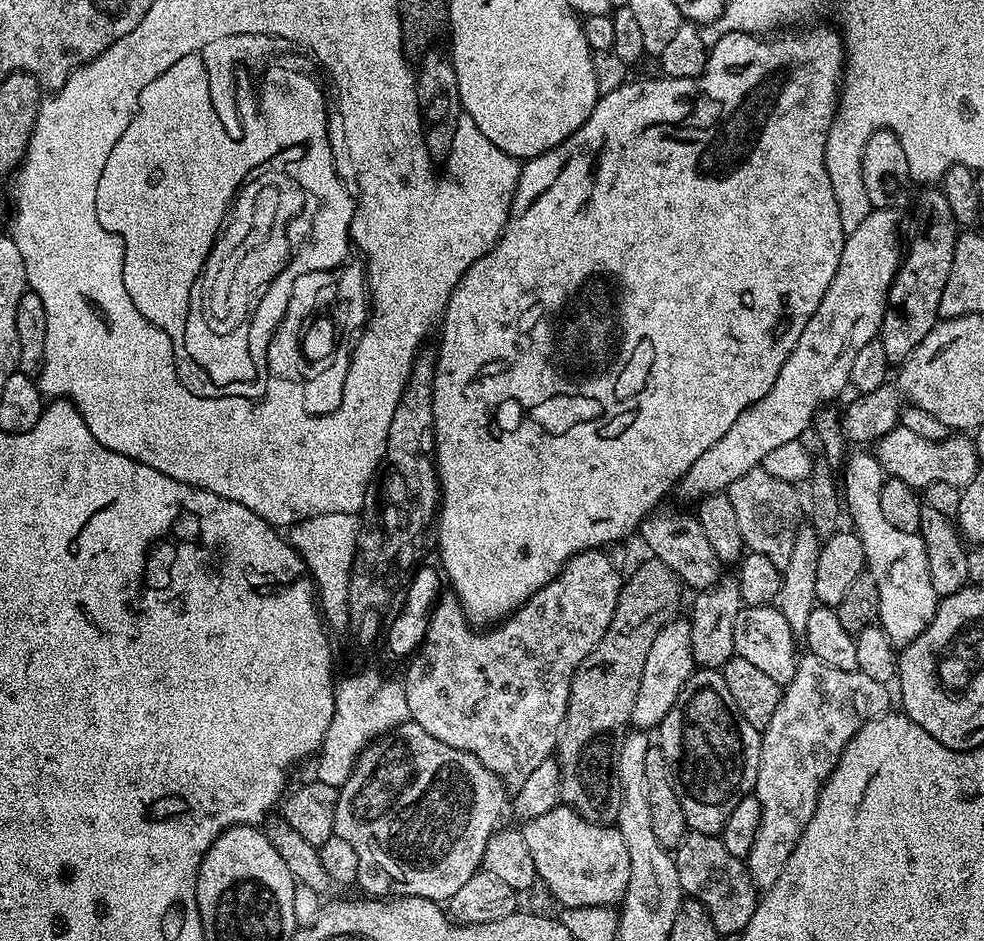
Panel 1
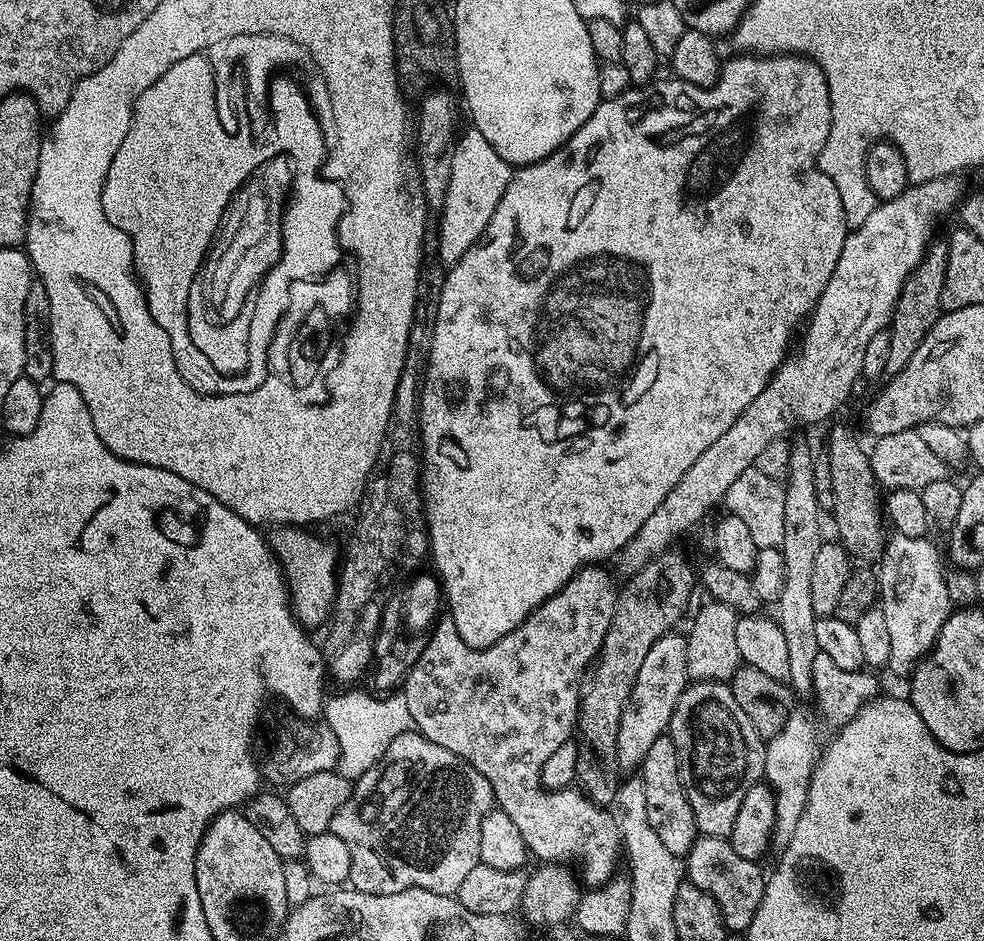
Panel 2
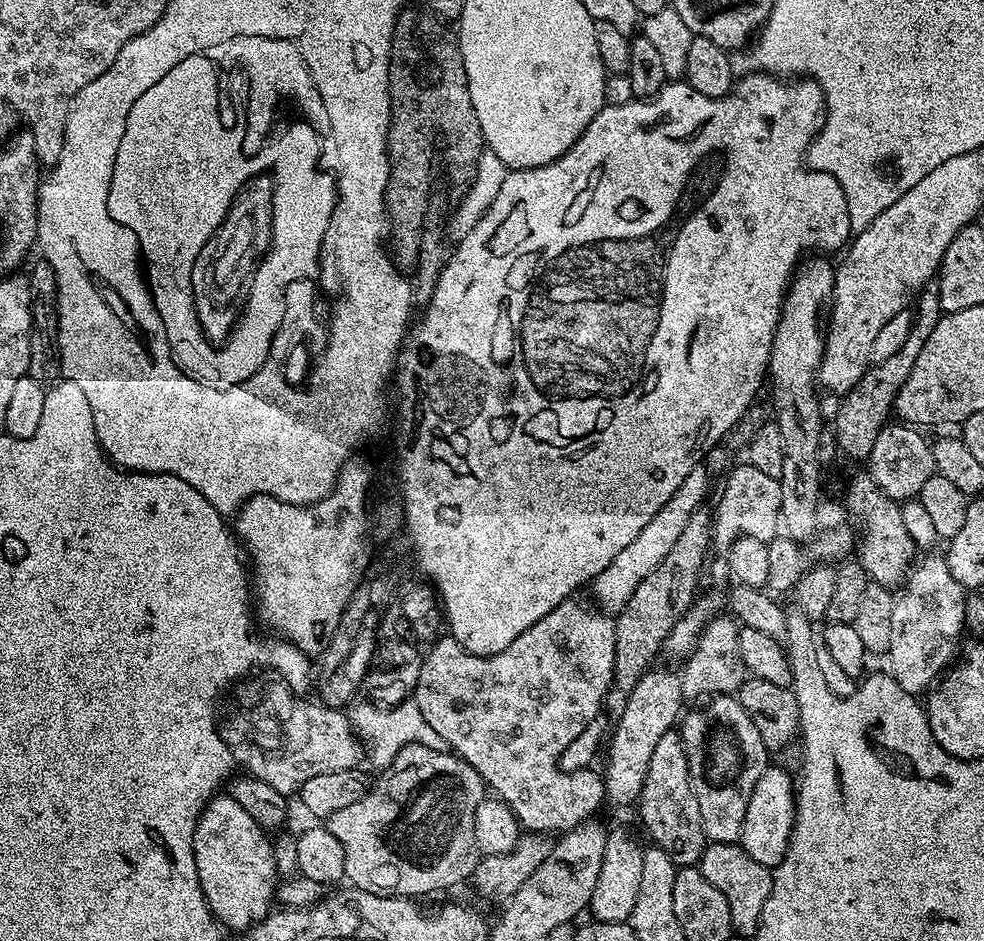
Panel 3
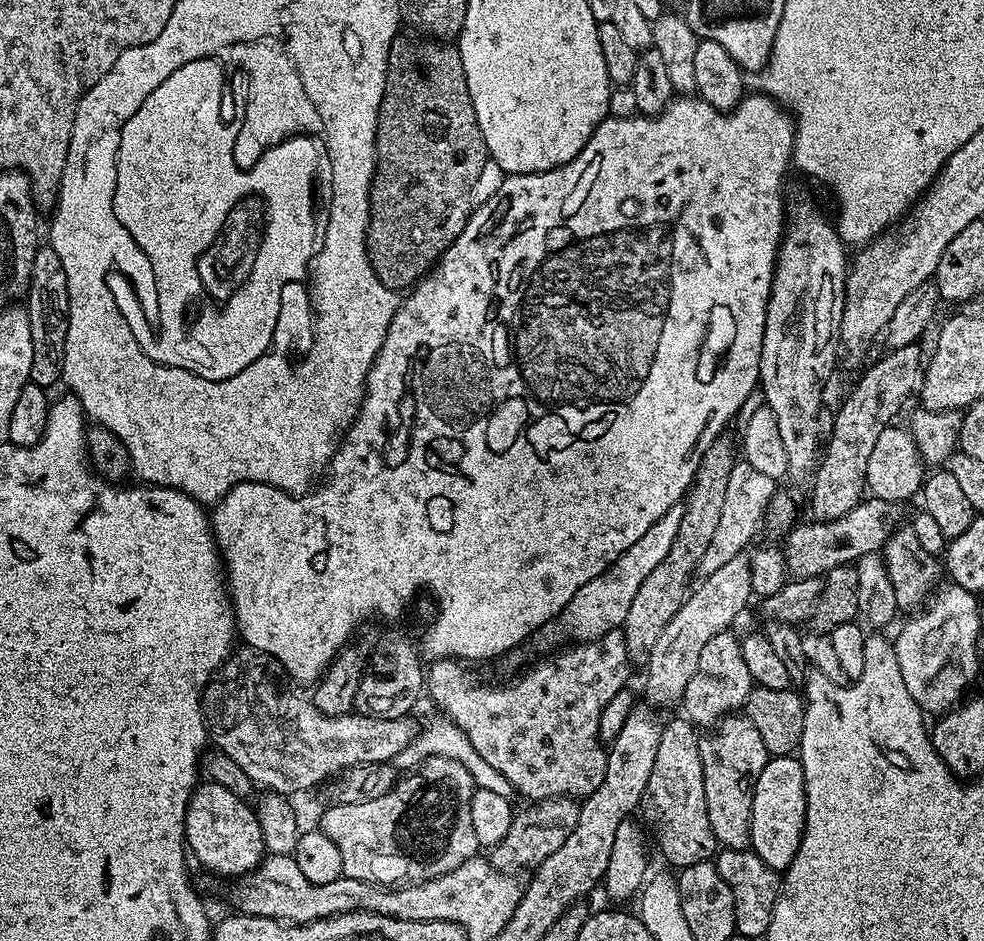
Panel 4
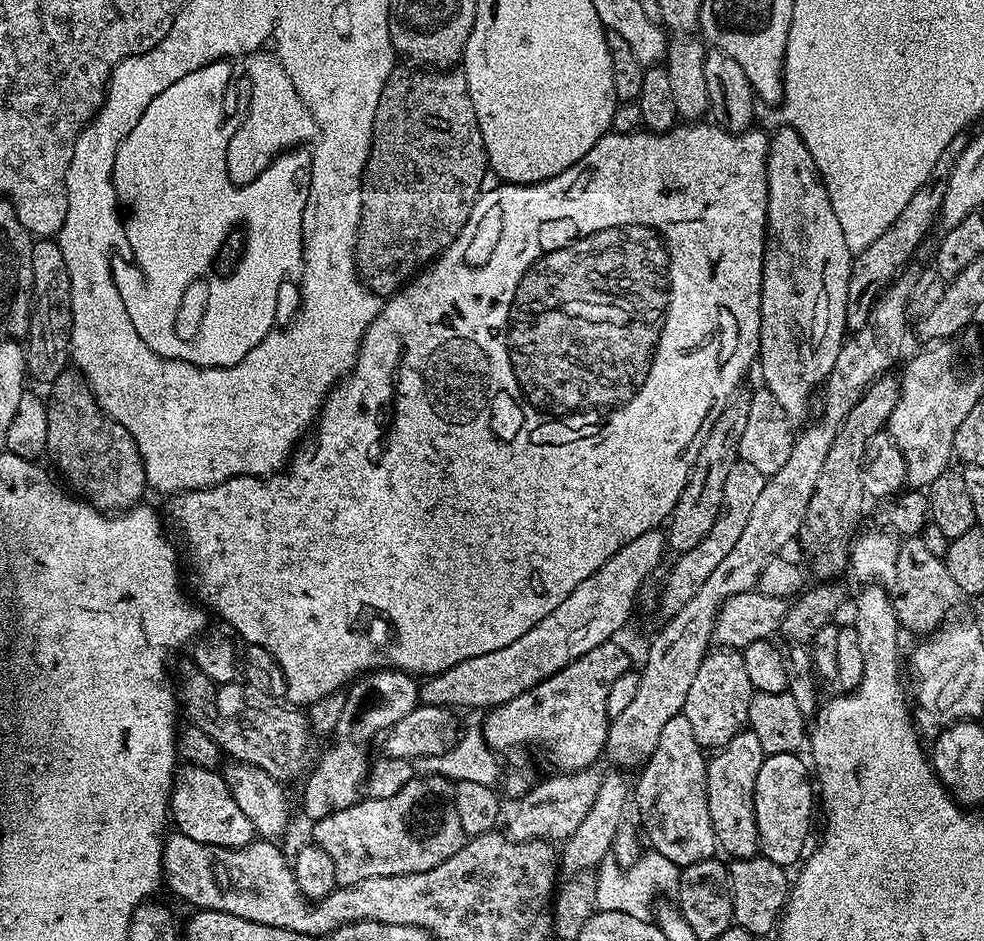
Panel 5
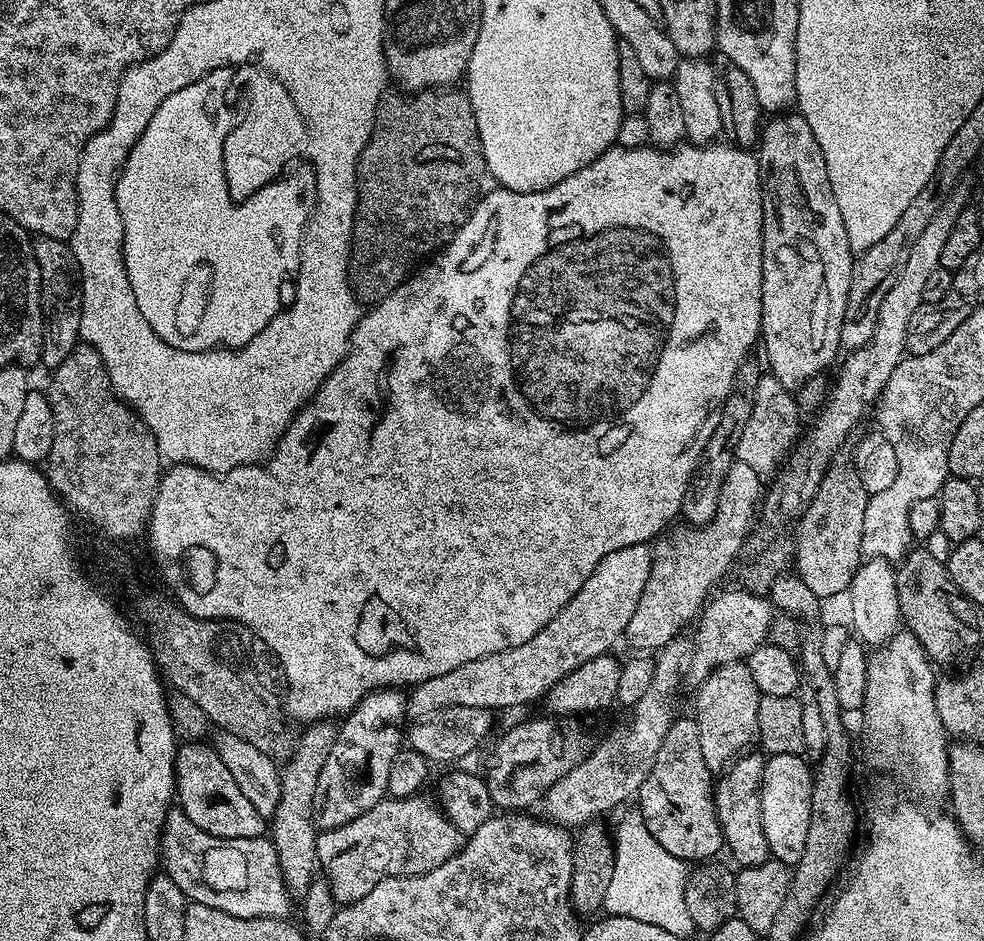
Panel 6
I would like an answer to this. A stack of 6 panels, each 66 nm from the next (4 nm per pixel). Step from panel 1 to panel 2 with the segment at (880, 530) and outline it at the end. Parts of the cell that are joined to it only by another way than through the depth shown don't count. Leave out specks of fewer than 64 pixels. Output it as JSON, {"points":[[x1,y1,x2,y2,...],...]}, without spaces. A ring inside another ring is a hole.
{"points":[[893,535,885,543,878,561,878,596,890,634,887,667,904,677,928,655,946,618,954,611,950,594,947,593,946,567,940,561,939,550,930,541,928,538]]}

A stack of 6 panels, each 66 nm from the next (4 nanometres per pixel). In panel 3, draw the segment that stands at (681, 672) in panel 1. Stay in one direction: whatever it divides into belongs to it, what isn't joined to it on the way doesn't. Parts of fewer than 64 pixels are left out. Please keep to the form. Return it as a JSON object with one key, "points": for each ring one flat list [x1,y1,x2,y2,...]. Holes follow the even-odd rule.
{"points":[[659,666,644,673,644,677,627,693,624,709,614,720,608,750,608,769,603,769,604,790,609,801,616,804,635,805,640,799,640,791,646,782,646,770,650,770,650,758,654,746,662,739,662,734,673,731,685,703,684,691,680,689,680,677,674,671,667,672]]}

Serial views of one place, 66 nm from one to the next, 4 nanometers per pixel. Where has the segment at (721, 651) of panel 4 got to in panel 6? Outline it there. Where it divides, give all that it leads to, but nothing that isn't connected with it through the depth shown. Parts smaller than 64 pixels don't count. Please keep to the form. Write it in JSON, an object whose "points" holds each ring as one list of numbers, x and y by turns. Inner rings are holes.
{"points":[[747,663,724,664,714,669,696,691,696,712,694,719,698,726,698,742,702,745,702,758,706,766,714,774,719,774,736,759,737,756,749,751,758,740,758,702,760,691,754,686,754,677,750,675]]}

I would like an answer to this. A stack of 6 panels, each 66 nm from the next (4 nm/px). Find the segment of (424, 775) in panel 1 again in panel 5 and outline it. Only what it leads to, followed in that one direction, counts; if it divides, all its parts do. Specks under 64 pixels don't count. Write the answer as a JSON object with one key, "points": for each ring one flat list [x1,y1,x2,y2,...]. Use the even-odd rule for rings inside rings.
{"points":[[417,775,394,798,361,799,346,810,323,816,311,826,311,839,334,858,336,883,361,884,366,878,434,870,466,843,456,809,456,789,444,776]]}

